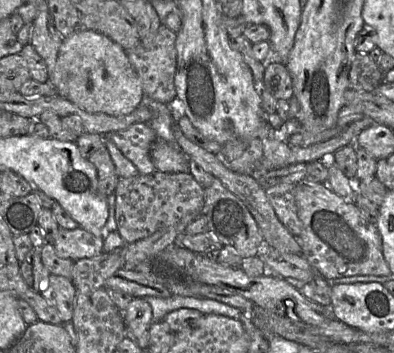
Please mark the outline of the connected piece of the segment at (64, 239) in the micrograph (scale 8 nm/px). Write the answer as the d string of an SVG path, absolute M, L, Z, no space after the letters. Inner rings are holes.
M80 226L72 230L59 227L52 244L58 257L72 261L93 258L103 252L103 237Z

